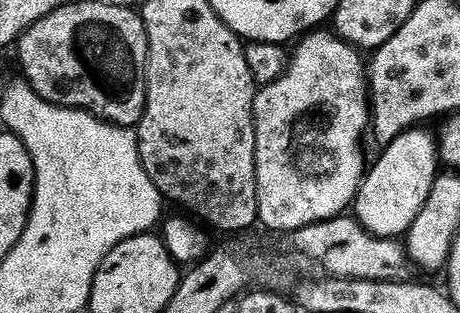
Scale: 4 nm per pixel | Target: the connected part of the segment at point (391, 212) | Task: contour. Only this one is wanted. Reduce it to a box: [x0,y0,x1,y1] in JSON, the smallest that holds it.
[354,128,437,238]

